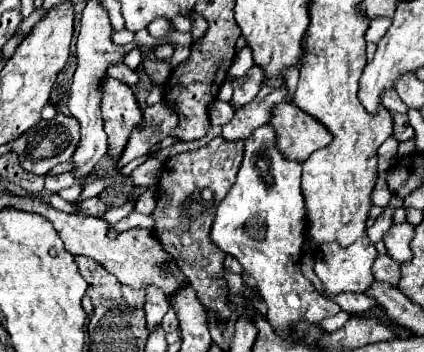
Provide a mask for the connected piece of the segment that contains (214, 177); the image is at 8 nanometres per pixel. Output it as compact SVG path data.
M216 136L210 144L182 152L170 158L164 164L164 172L158 182L158 202L154 210L156 220L156 236L166 252L174 258L180 266L186 280L196 290L200 302L208 308L218 312L220 318L228 320L232 310L226 306L228 298L228 284L224 278L224 258L226 254L212 242L210 228L214 222L216 208L228 194L232 182L236 180L236 172L240 168L244 156L244 142L242 140L224 140Z

